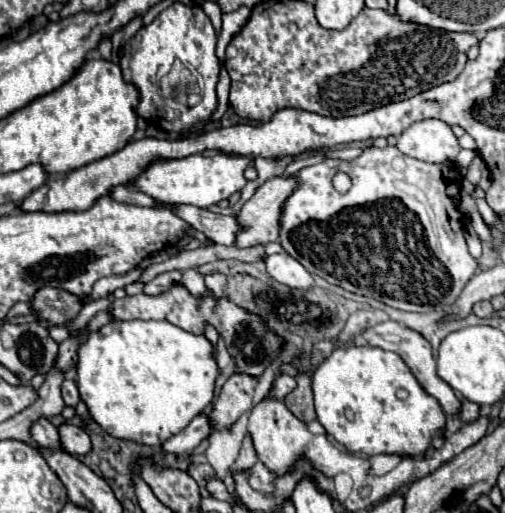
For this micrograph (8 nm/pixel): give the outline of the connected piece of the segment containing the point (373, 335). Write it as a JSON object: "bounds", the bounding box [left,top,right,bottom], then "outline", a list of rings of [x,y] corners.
{"bounds":[362,321,460,413],"outline":[[[384,321],[384,323],[378,323],[378,325],[370,327],[370,329],[366,329],[366,333],[362,333],[362,339],[364,339],[366,345],[398,353],[404,359],[404,363],[410,367],[410,371],[414,373],[414,377],[418,379],[418,383],[426,389],[426,393],[430,393],[432,397],[438,399],[438,403],[442,405],[442,409],[446,413],[458,413],[460,411],[458,397],[454,395],[452,387],[438,377],[438,373],[436,373],[436,361],[432,357],[432,347],[430,347],[430,343],[420,333],[416,333],[416,331],[408,329],[408,327],[398,325],[396,321]]]}

